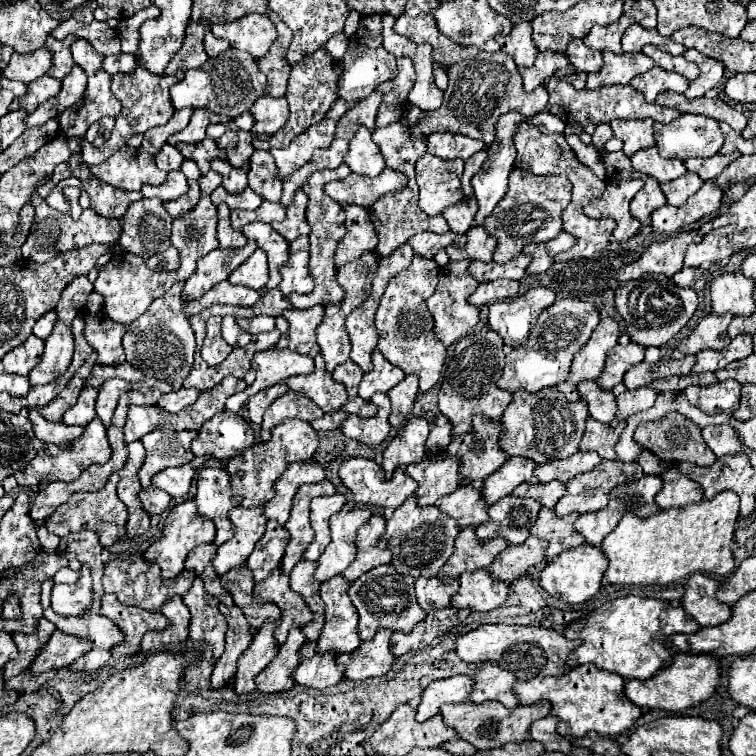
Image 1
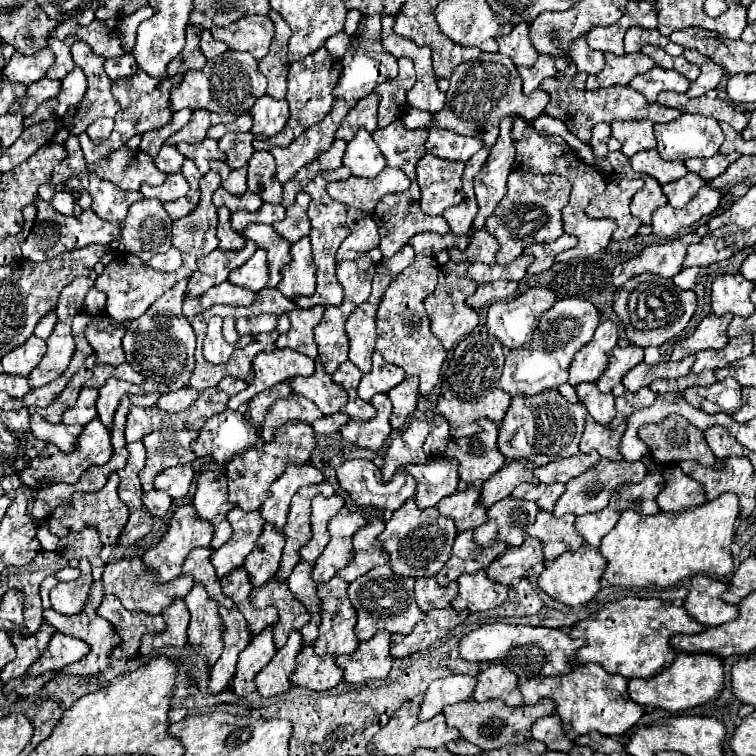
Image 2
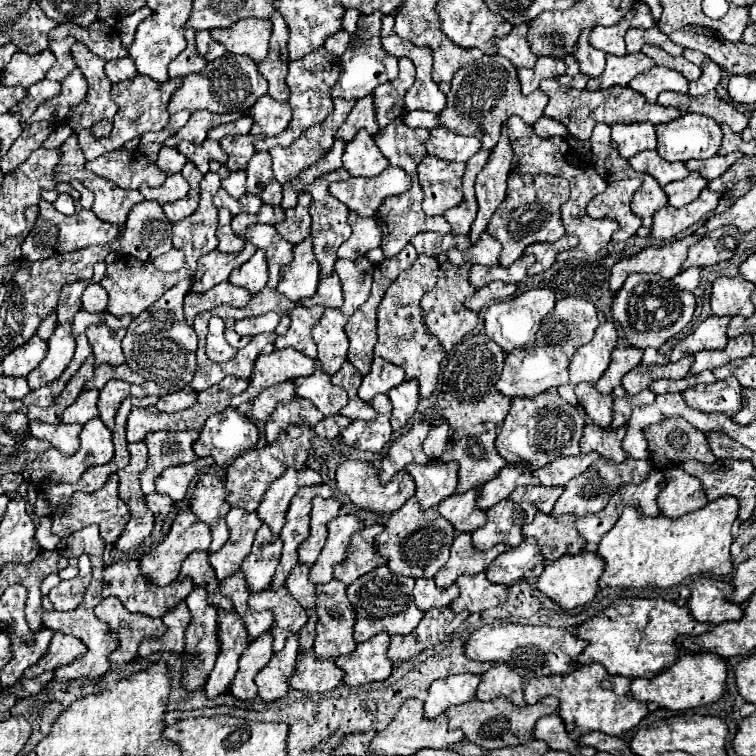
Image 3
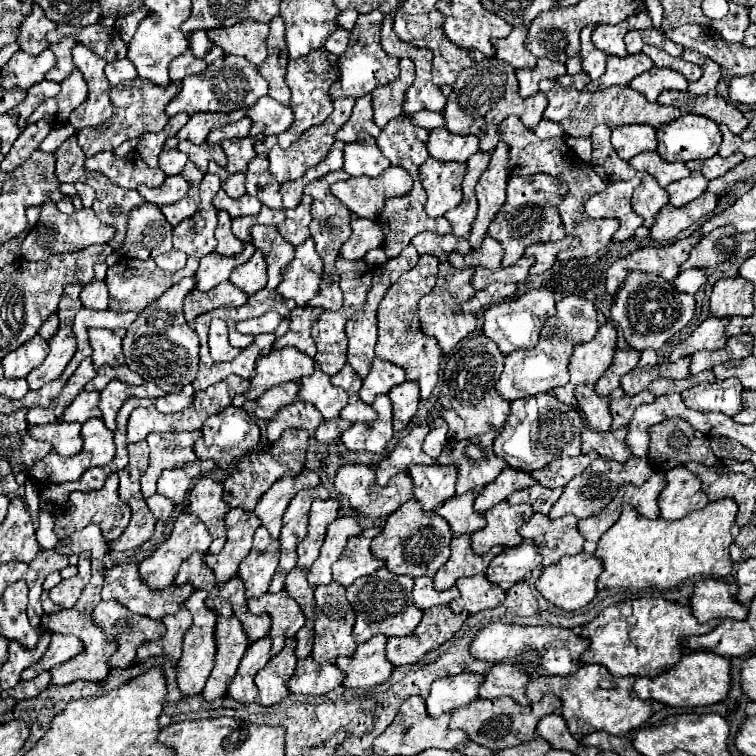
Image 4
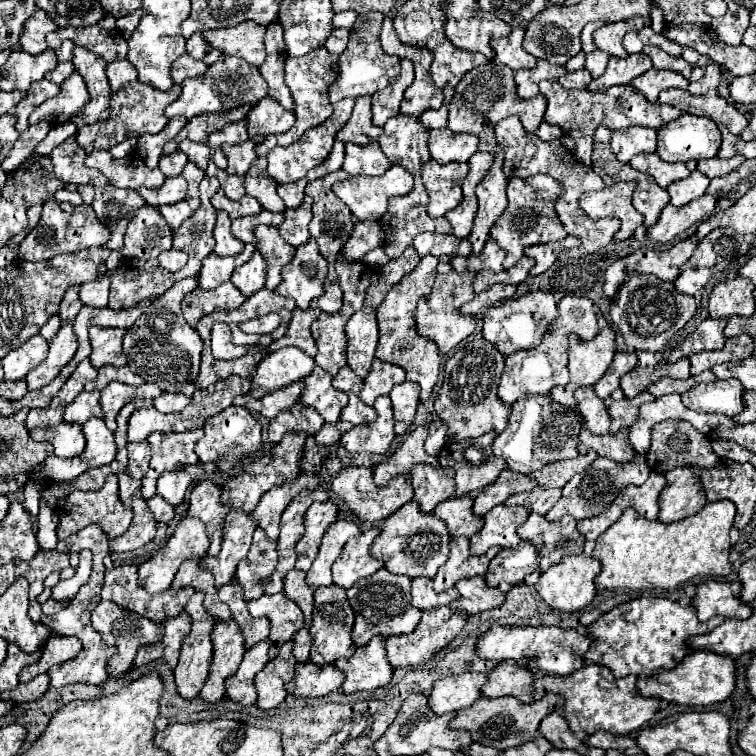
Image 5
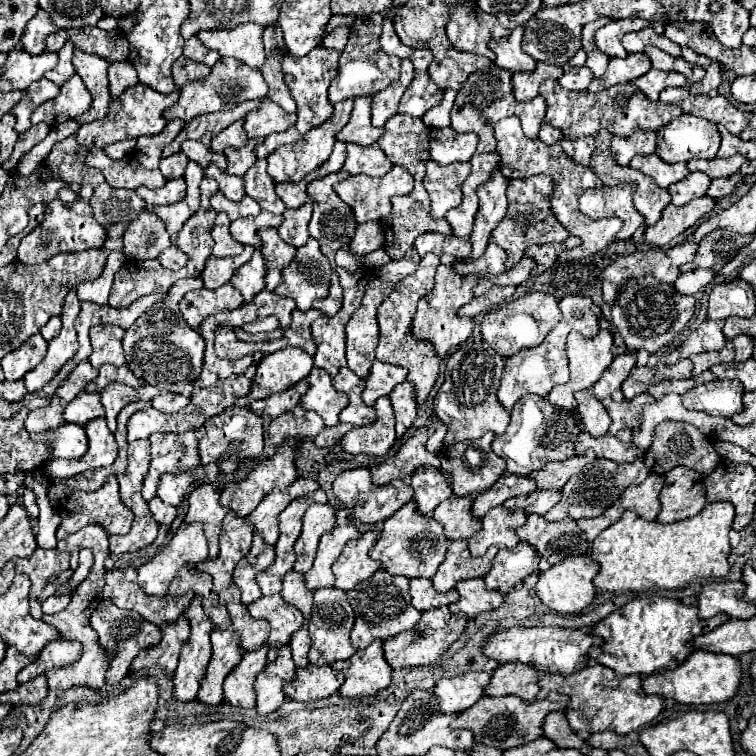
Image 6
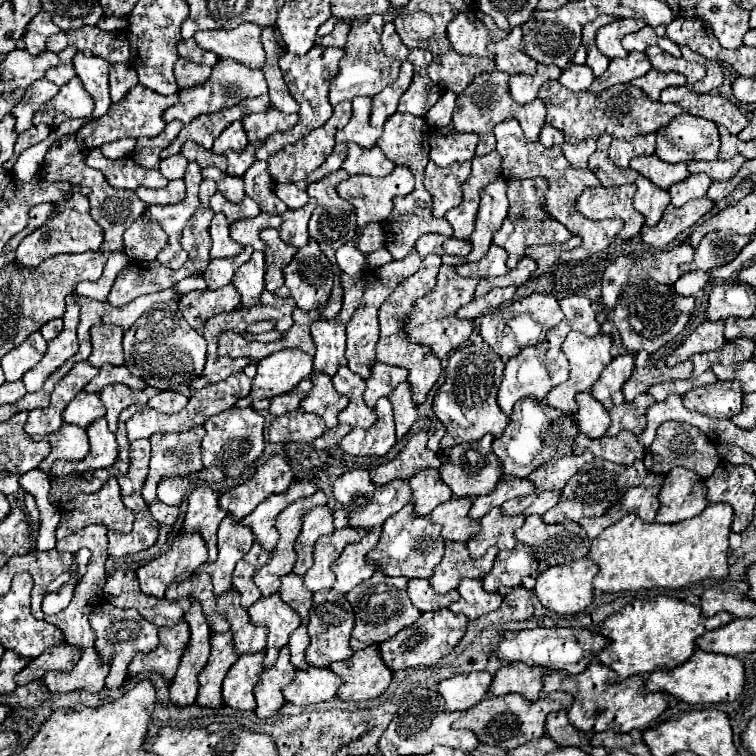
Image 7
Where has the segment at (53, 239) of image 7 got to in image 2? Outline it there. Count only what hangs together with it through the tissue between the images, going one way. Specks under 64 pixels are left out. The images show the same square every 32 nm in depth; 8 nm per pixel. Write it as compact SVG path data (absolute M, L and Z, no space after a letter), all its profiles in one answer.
M42 198L36 200L36 206L38 206L36 222L34 222L28 238L22 244L22 256L26 260L42 262L46 258L58 256L62 252L84 248L84 246L90 246L90 244L106 246L106 244L118 240L118 236L120 236L120 224L118 222L106 222L106 220L98 218L92 210L82 210L80 216L64 216L64 214L56 212L50 206L50 202L44 202Z

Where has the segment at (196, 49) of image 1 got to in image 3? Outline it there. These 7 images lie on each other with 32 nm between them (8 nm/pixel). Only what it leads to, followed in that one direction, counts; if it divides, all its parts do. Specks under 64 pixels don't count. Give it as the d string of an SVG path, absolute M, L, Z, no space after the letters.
M188 42L188 48L178 58L174 58L170 62L168 72L170 72L170 78L184 78L188 74L194 74L194 72L204 70L204 66L206 66L206 60L200 58L196 54L196 50L194 50L194 44Z

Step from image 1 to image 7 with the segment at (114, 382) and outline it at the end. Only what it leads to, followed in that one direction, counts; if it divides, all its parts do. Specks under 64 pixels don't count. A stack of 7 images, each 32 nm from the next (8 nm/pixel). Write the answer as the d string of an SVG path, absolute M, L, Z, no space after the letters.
M124 384L106 386L100 392L100 398L102 398L102 404L106 406L106 420L108 420L110 432L116 432L116 422L124 408L128 408L132 404L144 404L144 392L126 388Z

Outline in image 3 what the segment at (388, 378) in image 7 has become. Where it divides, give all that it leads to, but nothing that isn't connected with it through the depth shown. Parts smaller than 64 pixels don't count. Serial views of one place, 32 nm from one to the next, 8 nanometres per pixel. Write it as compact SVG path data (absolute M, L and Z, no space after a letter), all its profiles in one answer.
M374 356L372 370L362 378L362 386L358 390L358 396L364 402L370 402L376 394L386 394L390 388L404 382L404 370L400 366L394 366L386 362L380 356Z

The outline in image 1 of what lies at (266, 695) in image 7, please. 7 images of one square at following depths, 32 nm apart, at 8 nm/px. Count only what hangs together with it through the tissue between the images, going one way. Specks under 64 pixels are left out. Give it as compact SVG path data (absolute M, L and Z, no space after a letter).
M292 626L286 644L278 650L274 660L256 676L256 686L260 694L276 694L290 690L294 686L292 672L298 666L298 650L304 644L304 634L300 628Z

